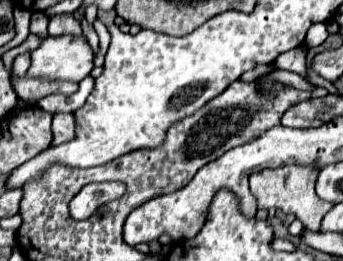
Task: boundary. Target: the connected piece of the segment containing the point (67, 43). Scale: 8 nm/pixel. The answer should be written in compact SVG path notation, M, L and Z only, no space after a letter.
M48 35L44 43L32 51L32 65L26 75L50 81L80 83L94 69L92 59L94 53L84 37Z

